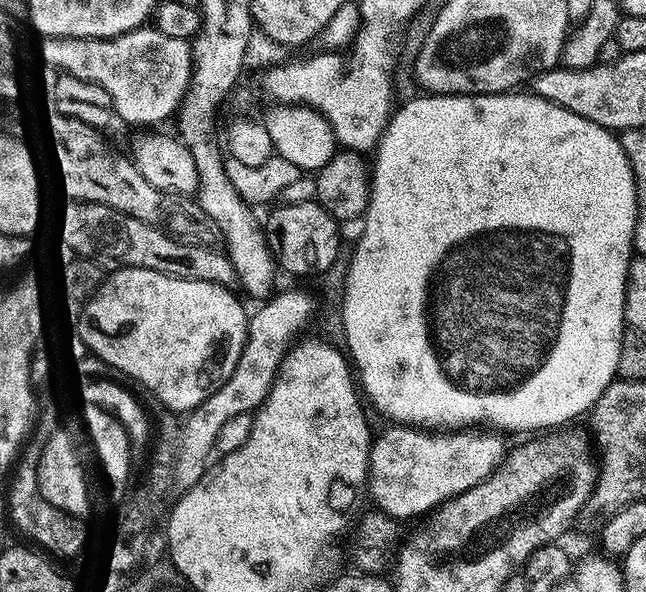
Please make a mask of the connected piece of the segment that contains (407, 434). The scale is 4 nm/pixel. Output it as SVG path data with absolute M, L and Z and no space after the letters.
M388 426L372 441L372 458L368 463L370 500L385 516L401 522L407 516L431 513L445 500L478 486L506 460L504 440L499 431L475 432L472 426L463 430L421 430L416 426Z

